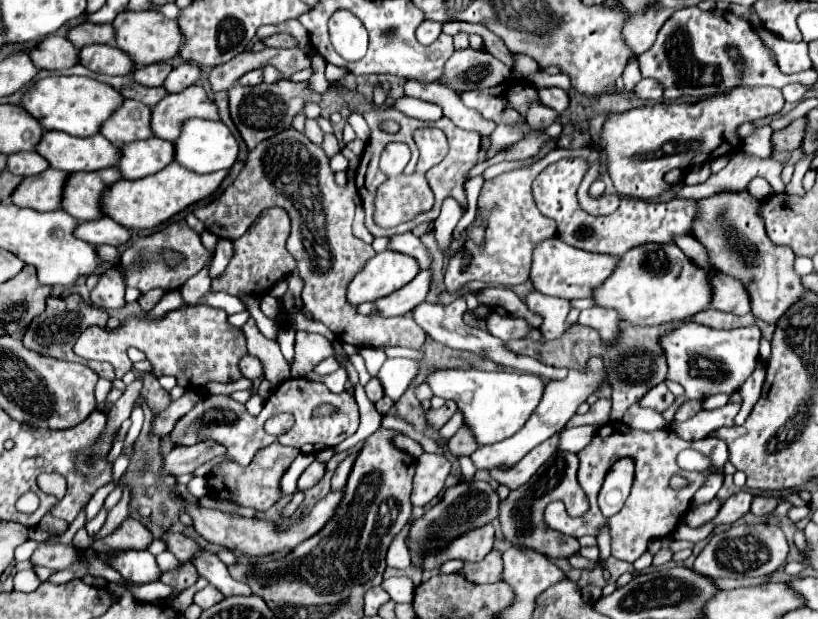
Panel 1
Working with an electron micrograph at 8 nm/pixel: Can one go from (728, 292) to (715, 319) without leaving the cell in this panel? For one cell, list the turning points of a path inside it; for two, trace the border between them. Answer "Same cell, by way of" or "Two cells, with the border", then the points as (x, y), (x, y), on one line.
Two cells, with the border (708, 308), (715, 309), (716, 311), (733, 313), (734, 315), (739, 316), (747, 315), (751, 312)

